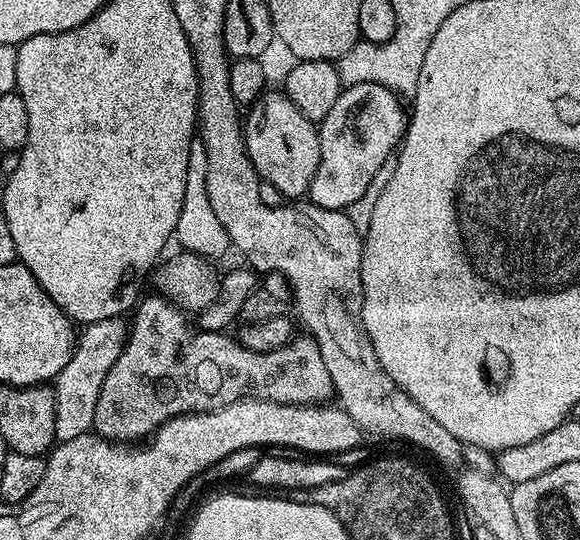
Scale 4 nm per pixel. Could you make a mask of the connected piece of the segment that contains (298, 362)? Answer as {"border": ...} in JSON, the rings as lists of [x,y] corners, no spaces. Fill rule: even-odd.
{"border":[[[162,296],[154,297],[144,297],[134,307],[135,319],[130,319],[123,354],[117,356],[113,368],[101,384],[93,427],[94,433],[99,437],[108,438],[110,442],[131,444],[144,436],[154,434],[171,418],[182,414],[200,414],[206,410],[220,410],[222,406],[228,406],[248,396],[254,396],[265,402],[309,406],[326,403],[334,395],[335,389],[333,380],[329,376],[329,368],[325,368],[321,348],[314,338],[292,337],[290,342],[268,354],[258,354],[240,346],[235,338],[223,342],[223,346],[219,346],[219,338],[199,338],[199,350],[179,350],[181,344],[191,339],[191,334],[187,334],[188,315],[174,302],[169,302]]]}

